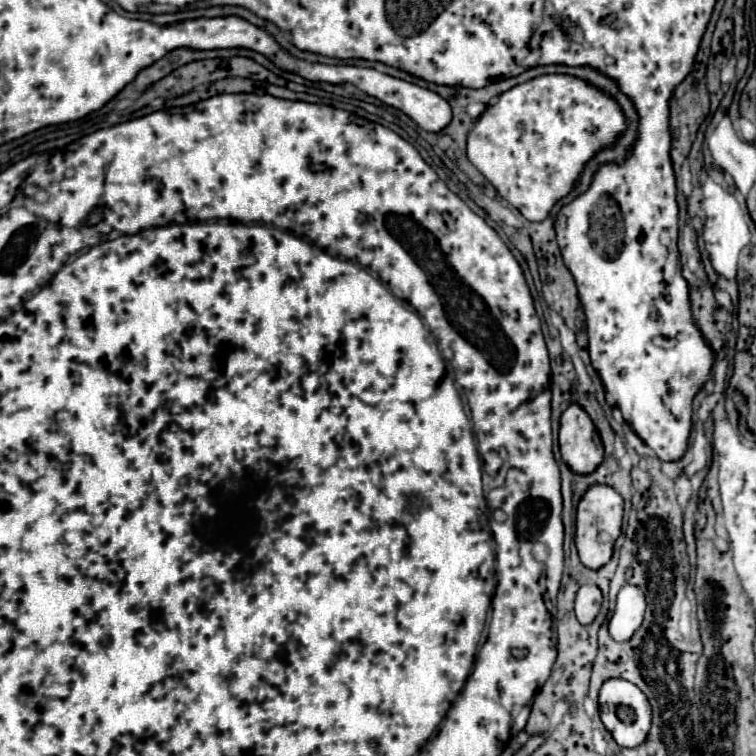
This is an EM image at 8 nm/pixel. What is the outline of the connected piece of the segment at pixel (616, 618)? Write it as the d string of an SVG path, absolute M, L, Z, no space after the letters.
M624 586L618 592L616 608L608 622L610 636L616 642L630 640L634 630L638 630L638 626L642 624L644 610L646 610L646 598L642 590L638 590L638 586Z

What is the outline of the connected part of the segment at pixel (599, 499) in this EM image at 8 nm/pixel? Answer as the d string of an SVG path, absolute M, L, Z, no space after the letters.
M594 484L586 490L578 504L578 516L576 516L576 548L582 564L586 568L600 568L612 558L612 548L614 540L620 536L620 526L622 526L622 496L612 488L612 486L602 486Z

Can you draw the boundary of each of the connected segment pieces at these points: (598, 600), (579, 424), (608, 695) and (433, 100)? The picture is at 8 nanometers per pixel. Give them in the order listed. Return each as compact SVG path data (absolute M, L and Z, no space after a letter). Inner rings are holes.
M584 584L580 586L576 594L576 618L580 624L590 624L596 614L600 612L602 604L602 592L596 584Z
M570 404L560 418L560 454L576 474L590 474L604 458L596 426L578 404Z
M610 678L602 684L598 702L600 702L602 724L620 746L634 748L634 746L638 746L646 740L648 730L650 730L652 710L650 710L650 704L648 704L646 696L642 694L642 690L638 686L626 684L626 680L622 680L622 678Z
M308 64L308 80L312 82L328 82L328 84L354 84L358 90L366 92L368 96L378 98L380 102L402 110L406 116L410 116L420 128L428 132L440 132L448 122L452 120L450 104L440 98L436 92L430 92L426 88L420 88L416 84L392 78L388 74L382 74L374 68L358 68L358 66L328 66L328 64Z

